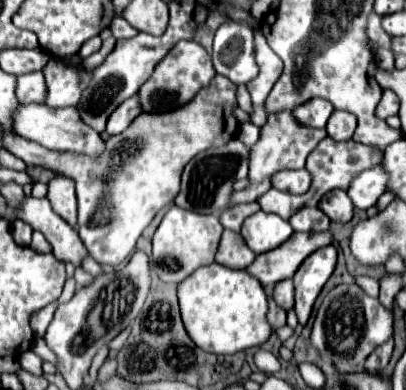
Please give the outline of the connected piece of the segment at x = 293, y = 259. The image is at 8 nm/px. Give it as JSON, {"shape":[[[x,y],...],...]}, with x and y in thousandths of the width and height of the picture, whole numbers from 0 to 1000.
{"shape":[[[727,595],[707,621],[697,621],[682,641],[653,646],[623,667],[608,687],[618,708],[628,708],[648,733],[672,733],[702,713],[722,713],[741,672],[791,631],[820,621],[815,595],[791,600],[751,600]]]}

